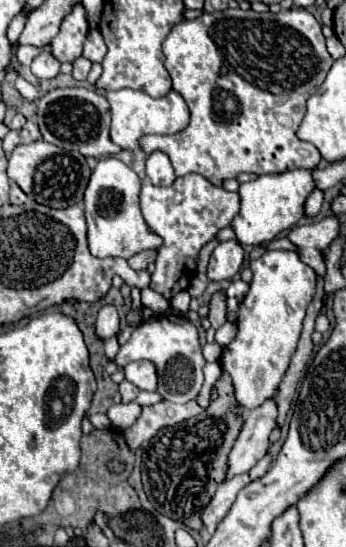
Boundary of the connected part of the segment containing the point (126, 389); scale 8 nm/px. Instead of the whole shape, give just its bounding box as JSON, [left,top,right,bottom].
[120,381,138,403]

